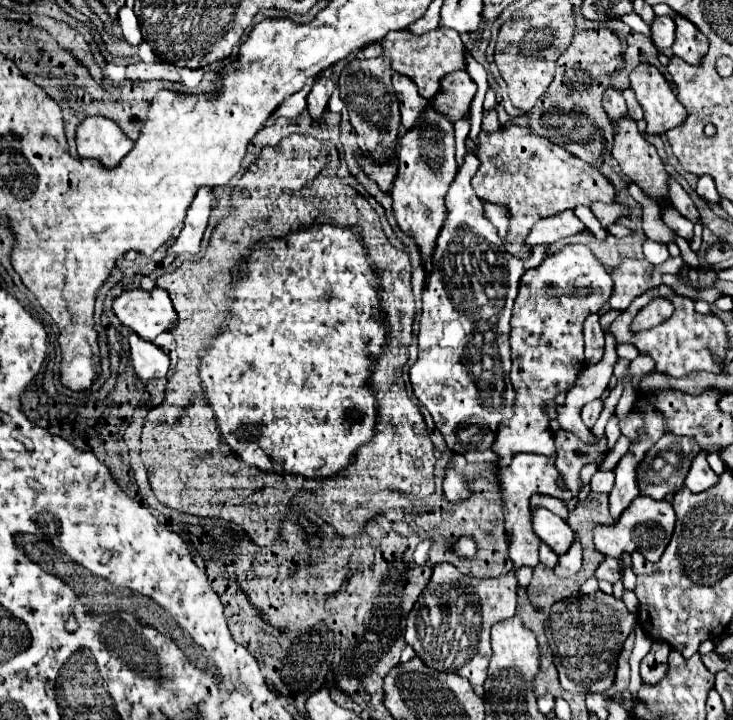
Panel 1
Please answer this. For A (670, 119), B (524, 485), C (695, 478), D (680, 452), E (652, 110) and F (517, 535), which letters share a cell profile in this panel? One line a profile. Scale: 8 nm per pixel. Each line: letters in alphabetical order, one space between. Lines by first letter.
A E
B F
C
D

